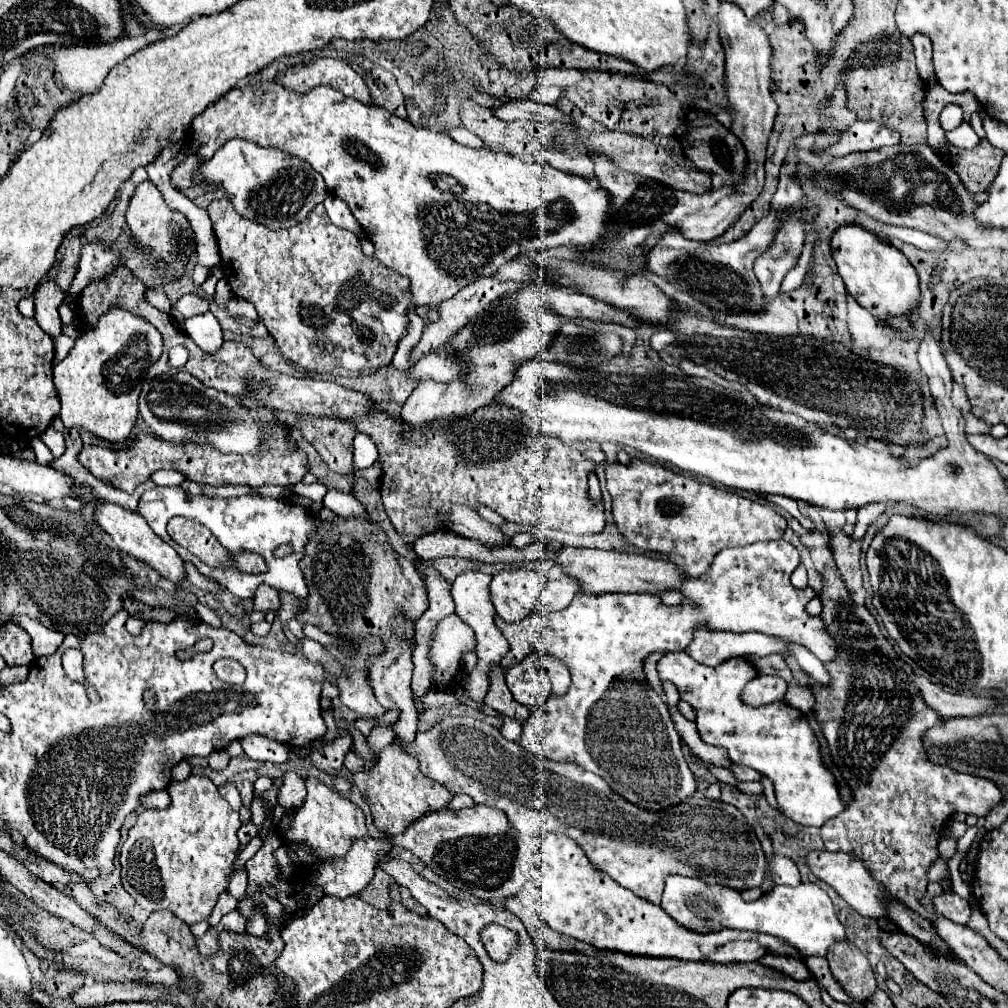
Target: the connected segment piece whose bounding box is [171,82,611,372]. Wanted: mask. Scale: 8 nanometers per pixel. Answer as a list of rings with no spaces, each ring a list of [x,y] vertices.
[[[275,82],[229,90],[213,106],[207,106],[205,112],[193,118],[189,156],[173,170],[173,186],[179,190],[193,186],[191,176],[197,164],[207,160],[207,156],[231,138],[245,138],[259,146],[275,146],[305,158],[325,178],[327,190],[347,202],[367,238],[373,242],[375,258],[411,280],[413,308],[409,310],[409,334],[399,342],[391,362],[399,372],[411,368],[411,350],[425,330],[423,320],[415,314],[417,306],[439,306],[453,298],[465,284],[471,284],[481,276],[495,276],[499,266],[513,260],[523,250],[539,252],[559,246],[591,250],[605,238],[605,230],[609,228],[607,214],[611,210],[611,194],[601,186],[557,170],[547,162],[529,164],[517,156],[495,154],[489,148],[473,150],[461,146],[445,132],[415,128],[409,120],[385,112],[385,108],[365,106],[325,86],[307,94],[285,90]]]

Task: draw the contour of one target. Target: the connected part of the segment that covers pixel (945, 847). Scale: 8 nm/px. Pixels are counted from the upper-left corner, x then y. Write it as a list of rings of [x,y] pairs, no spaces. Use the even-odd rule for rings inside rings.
[[[943,838],[939,844],[939,856],[943,860],[949,860],[955,856],[955,852],[957,852],[957,840],[955,838]]]

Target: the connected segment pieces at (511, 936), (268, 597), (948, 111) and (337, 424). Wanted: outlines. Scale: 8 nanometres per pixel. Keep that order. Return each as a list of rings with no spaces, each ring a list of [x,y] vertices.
[[[487,924],[481,930],[481,942],[491,960],[505,962],[509,958],[509,954],[517,948],[519,936],[513,930],[503,928],[499,924]]]
[[[261,584],[259,588],[257,588],[257,592],[255,592],[255,596],[253,596],[253,602],[255,602],[255,610],[263,610],[263,612],[267,612],[267,610],[277,610],[279,608],[279,596],[277,596],[277,592],[275,592],[275,588],[271,588],[271,586],[265,586],[265,584]]]
[[[957,104],[945,106],[943,112],[941,112],[941,116],[939,116],[939,122],[941,122],[943,130],[957,128],[963,122],[963,110],[961,110],[961,106],[957,106]]]
[[[295,414],[299,430],[307,442],[321,454],[327,466],[341,474],[353,474],[353,438],[357,428],[349,420],[333,416]]]

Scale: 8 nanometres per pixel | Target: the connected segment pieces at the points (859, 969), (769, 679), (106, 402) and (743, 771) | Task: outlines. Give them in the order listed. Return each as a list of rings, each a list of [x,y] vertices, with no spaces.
[[[835,942],[827,952],[829,968],[837,982],[857,1000],[867,1000],[875,990],[875,972],[867,956],[853,942]]]
[[[755,676],[751,684],[743,688],[741,698],[751,706],[761,706],[761,704],[783,700],[785,690],[787,684],[779,676]]]
[[[113,308],[107,314],[103,314],[97,326],[85,330],[77,338],[71,352],[53,366],[53,384],[61,400],[59,418],[63,420],[63,424],[67,428],[83,428],[111,444],[125,442],[131,436],[137,422],[137,398],[141,392],[141,380],[145,378],[147,368],[151,368],[161,356],[161,346],[161,334],[153,326],[149,326],[149,322],[133,316],[131,312]]]
[[[731,764],[731,772],[733,772],[733,776],[735,776],[739,782],[761,780],[760,772],[751,770],[751,768],[745,768],[745,766],[735,766],[735,764]]]

